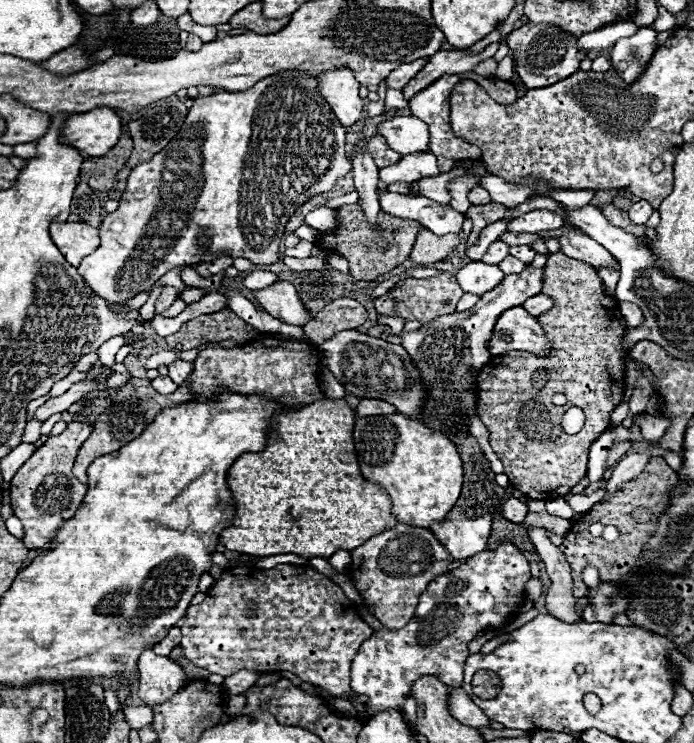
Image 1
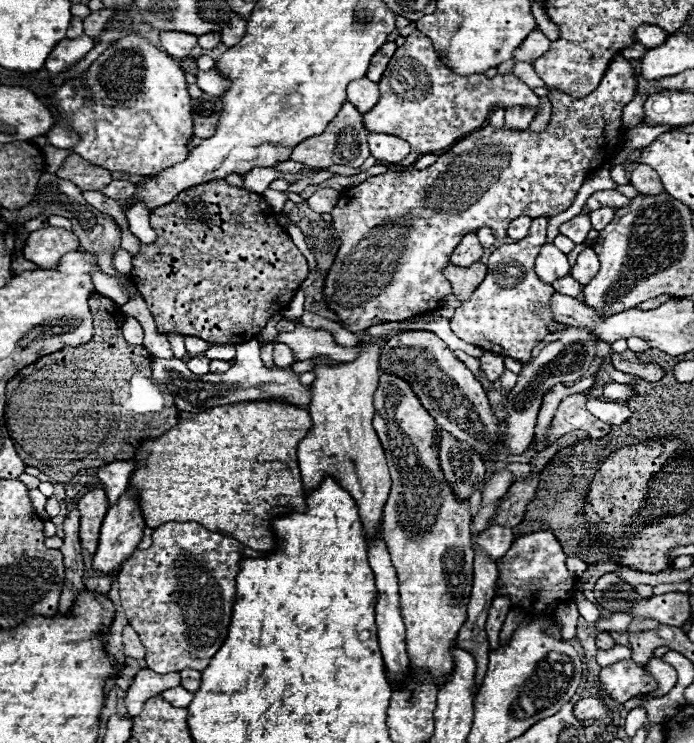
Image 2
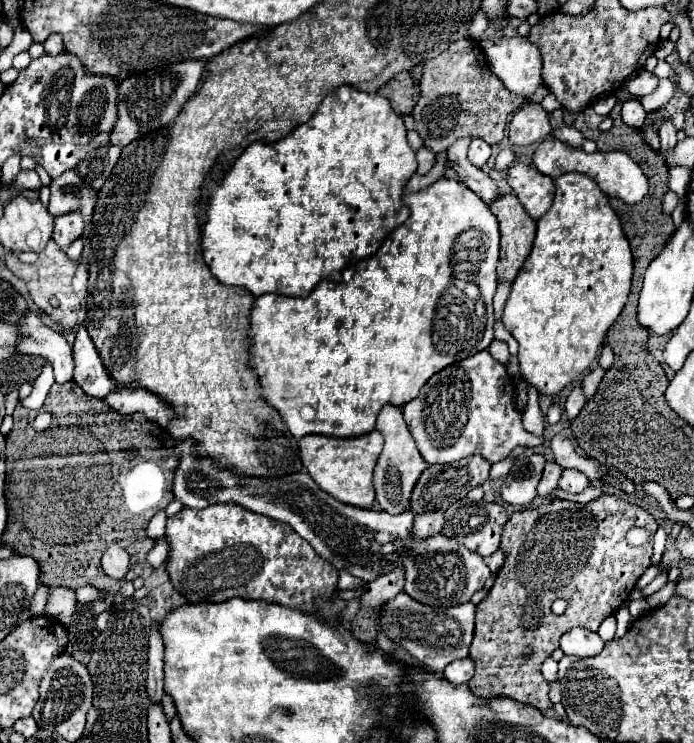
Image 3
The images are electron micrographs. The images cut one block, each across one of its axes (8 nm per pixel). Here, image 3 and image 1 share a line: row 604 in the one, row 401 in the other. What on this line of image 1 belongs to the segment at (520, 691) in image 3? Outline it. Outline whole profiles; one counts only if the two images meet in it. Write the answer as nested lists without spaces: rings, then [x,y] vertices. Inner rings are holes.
[[[560,252],[548,256],[542,292],[554,298],[554,308],[538,316],[540,325],[546,330],[546,336],[552,342],[554,354],[550,358],[536,358],[528,352],[510,350],[502,356],[492,356],[488,364],[478,372],[476,388],[478,416],[490,432],[490,446],[502,460],[504,474],[510,478],[510,484],[532,500],[548,502],[568,494],[586,476],[588,448],[608,428],[610,412],[622,402],[624,366],[622,352],[618,350],[618,346],[626,332],[626,322],[620,314],[618,302],[604,294],[596,270],[590,264],[568,258]],[[558,392],[566,394],[568,398],[564,406],[552,404],[552,396]],[[572,406],[584,410],[586,422],[578,434],[568,436],[562,432],[560,420],[562,414]]]

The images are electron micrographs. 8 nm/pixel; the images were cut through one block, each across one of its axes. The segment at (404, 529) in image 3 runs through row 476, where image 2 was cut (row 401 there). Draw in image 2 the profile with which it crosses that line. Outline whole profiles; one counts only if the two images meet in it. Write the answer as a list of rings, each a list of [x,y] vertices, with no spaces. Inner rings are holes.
[[[248,340],[244,344],[236,346],[238,358],[236,364],[222,372],[222,374],[204,374],[196,376],[192,374],[186,364],[180,358],[170,358],[164,362],[162,358],[152,360],[152,374],[158,382],[166,384],[170,394],[174,396],[176,408],[182,412],[204,412],[214,406],[226,406],[226,404],[236,404],[236,402],[256,402],[256,400],[282,400],[292,406],[306,408],[312,400],[310,396],[310,386],[300,384],[300,374],[292,372],[290,368],[266,368],[260,360],[260,344],[258,340]]]

